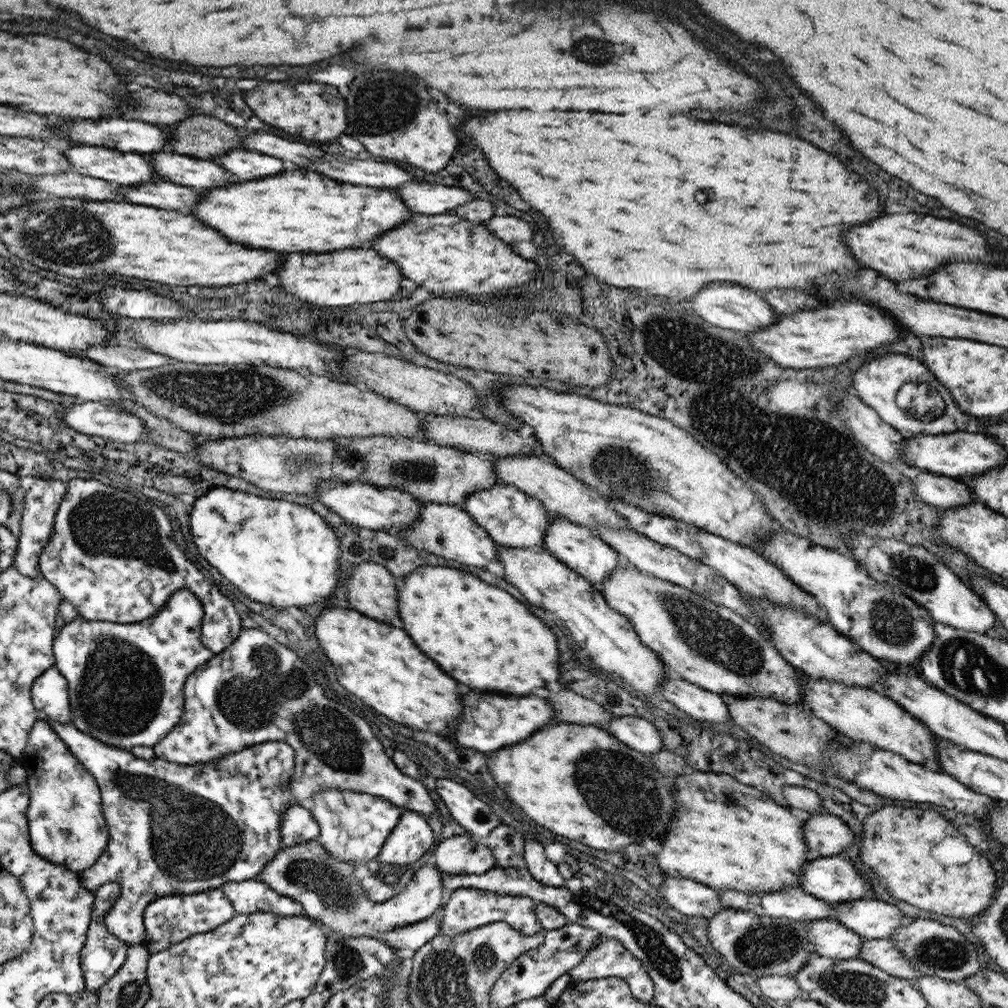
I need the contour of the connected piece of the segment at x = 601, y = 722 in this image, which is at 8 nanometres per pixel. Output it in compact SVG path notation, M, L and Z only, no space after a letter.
M564 690L564 694L552 692L546 700L554 710L554 720L605 728L610 723L610 719L614 717L614 714L608 712L602 705L583 696L578 696L571 690Z

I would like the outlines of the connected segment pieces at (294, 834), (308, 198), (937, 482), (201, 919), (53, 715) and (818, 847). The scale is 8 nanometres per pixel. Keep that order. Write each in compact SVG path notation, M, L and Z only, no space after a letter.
M292 803L280 817L280 834L284 847L308 842L318 838L319 823L306 804Z
M282 172L276 176L266 176L260 180L248 180L240 184L230 184L222 188L210 188L202 194L200 202L194 206L192 214L204 220L210 228L216 228L222 236L228 236L234 244L248 248L274 250L274 252L332 252L340 248L362 246L376 238L376 232L386 232L408 220L410 210L400 204L396 194L380 188L354 186L346 182L336 182L314 172Z
M921 471L912 480L918 498L932 504L938 511L976 501L976 494L962 480L927 471Z
M222 889L199 892L190 895L168 895L156 900L146 909L144 922L147 939L144 945L152 955L188 939L190 936L204 934L219 928L236 916L234 905Z
M55 666L44 671L31 687L31 700L45 717L60 723L72 722L70 686Z
M828 813L810 815L801 832L804 832L804 844L820 857L844 854L856 834L846 822Z

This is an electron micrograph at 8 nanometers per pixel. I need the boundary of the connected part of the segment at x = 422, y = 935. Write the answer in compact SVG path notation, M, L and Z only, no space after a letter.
M439 912L427 920L408 924L407 926L396 926L389 932L380 934L381 942L385 942L392 948L418 949L433 940L440 931Z

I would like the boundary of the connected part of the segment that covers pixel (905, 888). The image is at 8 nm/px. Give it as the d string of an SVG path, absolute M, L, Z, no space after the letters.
M883 805L864 819L862 841L860 842L860 860L872 868L878 882L890 892L890 895L905 904L928 910L943 916L952 916L971 920L985 912L993 902L994 891L1001 884L996 880L994 870L988 860L970 845L966 835L953 827L951 821L932 809Z

